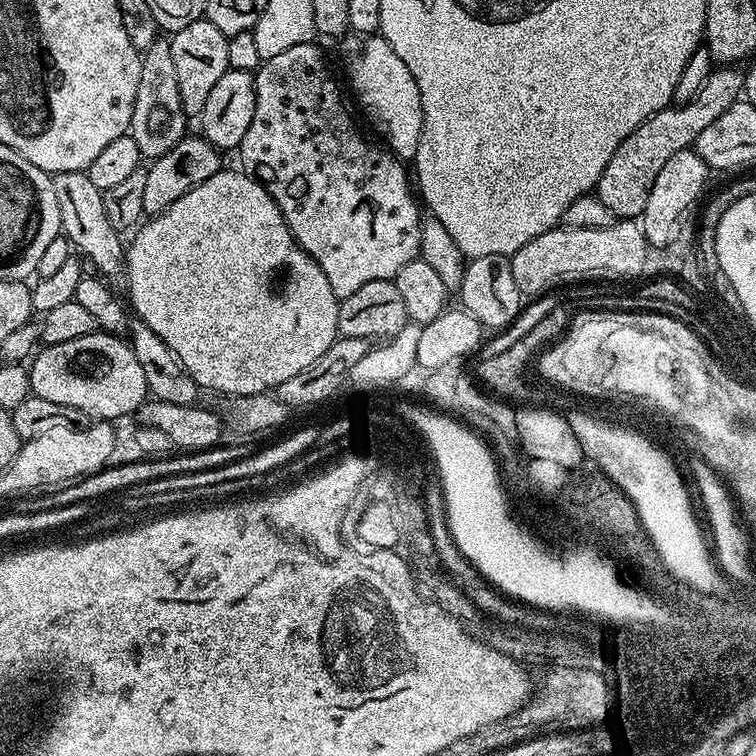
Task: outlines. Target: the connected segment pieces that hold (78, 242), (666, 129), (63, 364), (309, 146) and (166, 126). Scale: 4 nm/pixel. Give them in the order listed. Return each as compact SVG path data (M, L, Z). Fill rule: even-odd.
M87 171L58 172L52 176L54 198L58 201L58 214L60 215L60 230L68 237L69 245L81 252L79 255L85 261L89 260L97 268L99 275L120 276L124 271L126 259L126 244L116 233L117 229L110 222L104 205L104 193L94 182L90 182Z
M736 66L717 67L706 78L702 90L688 104L669 106L655 112L646 122L642 122L614 150L610 162L606 162L606 170L598 178L594 189L596 195L607 208L618 218L643 217L646 198L650 198L650 190L654 187L654 178L658 178L658 170L666 166L666 162L678 150L692 148L698 134L710 126L710 122L720 117L735 100L741 99L744 90L744 72Z
M97 330L41 347L31 357L28 368L31 395L46 402L58 402L58 406L70 406L96 422L116 422L119 416L131 417L149 399L150 393L138 358L134 358L131 347L122 341L119 335Z
M316 42L290 46L282 53L265 59L255 73L255 78L256 105L254 106L254 118L250 122L250 130L246 130L246 138L242 138L238 149L240 160L244 163L241 164L243 171L250 176L255 176L260 181L260 185L274 198L278 210L282 210L284 221L290 226L292 237L300 244L300 249L303 252L310 254L310 258L314 258L314 262L318 262L322 274L326 274L326 282L330 282L330 290L334 290L337 298L354 294L354 290L358 290L358 286L366 286L366 282L392 280L398 274L398 270L402 270L402 266L406 266L406 262L415 260L420 255L421 205L414 195L414 188L410 183L409 169L408 172L404 169L407 168L405 161L394 155L387 147L381 146L379 143L377 143L378 145L371 144L356 129L356 124L352 121L352 116L348 113L343 98L340 97L340 88L332 81L332 76L328 73L327 66L324 65L324 56L320 53L320 48L316 45Z
M153 39L140 57L138 74L138 94L134 94L134 114L130 125L130 135L138 142L141 157L155 158L166 154L181 137L186 134L184 128L186 113L180 102L177 78L174 74L174 58L170 58L170 46L163 39Z

